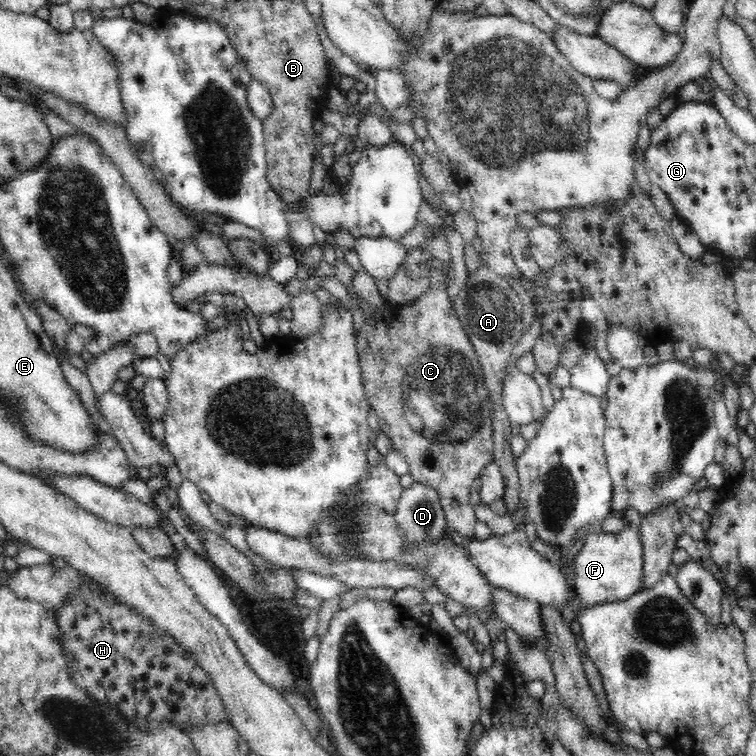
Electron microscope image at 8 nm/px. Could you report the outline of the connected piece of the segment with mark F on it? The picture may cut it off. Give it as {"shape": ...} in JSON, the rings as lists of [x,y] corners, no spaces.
{"shape":[[[622,506],[624,528],[614,533],[589,534],[584,548],[573,559],[574,586],[585,604],[600,604],[628,600],[646,589],[644,584],[644,549],[640,540],[643,514],[637,508]]]}

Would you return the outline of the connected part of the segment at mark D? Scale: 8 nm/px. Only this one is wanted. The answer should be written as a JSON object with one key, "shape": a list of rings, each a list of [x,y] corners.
{"shape":[[[414,483],[404,489],[395,512],[413,540],[436,540],[446,533],[441,494],[428,485]]]}

